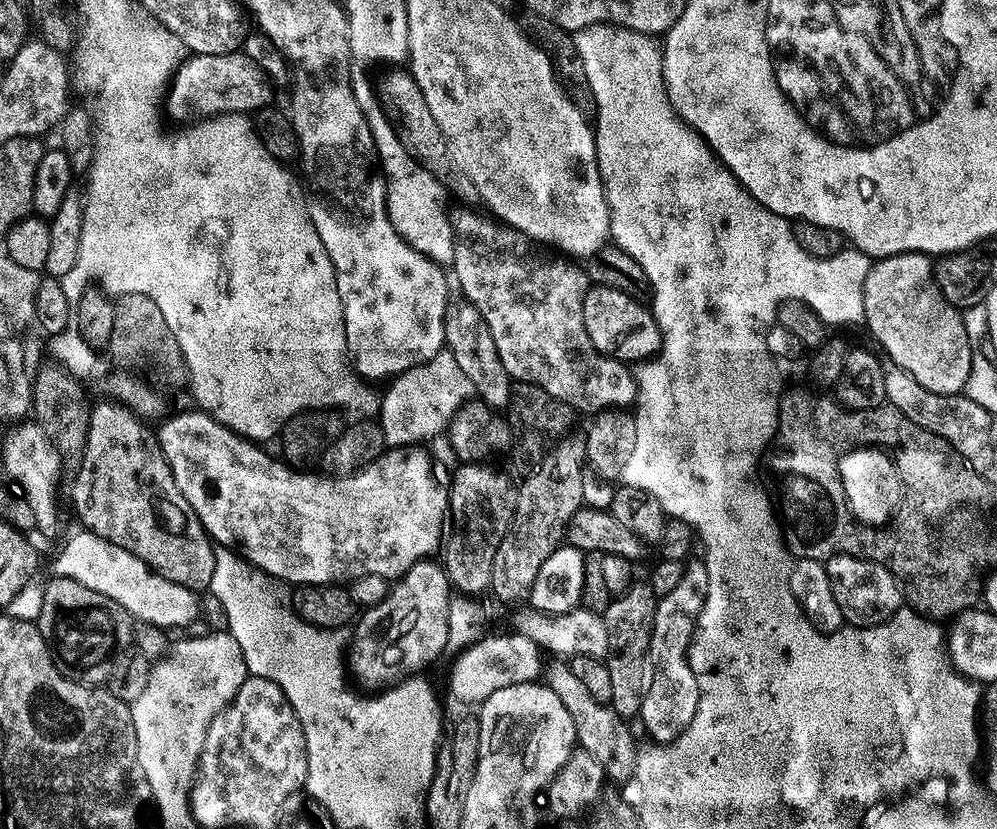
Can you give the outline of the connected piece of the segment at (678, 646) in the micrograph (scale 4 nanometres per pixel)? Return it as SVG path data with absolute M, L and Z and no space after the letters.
M689 563L684 569L684 577L670 590L670 594L659 597L656 601L656 613L654 614L654 630L650 634L650 646L648 647L648 666L646 669L646 683L644 686L644 697L638 717L639 723L644 723L644 728L649 732L655 743L671 744L673 740L690 726L690 718L694 718L694 710L698 710L698 684L700 680L690 670L689 650L692 645L692 636L696 633L698 614L706 602L708 593L708 568L705 565Z

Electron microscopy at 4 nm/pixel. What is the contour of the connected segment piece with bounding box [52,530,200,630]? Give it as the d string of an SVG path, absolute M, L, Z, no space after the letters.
M79 531L63 546L52 569L55 575L73 578L82 586L110 598L137 623L148 624L159 630L184 628L199 617L200 600L197 593L159 576L138 557L113 548L93 532Z

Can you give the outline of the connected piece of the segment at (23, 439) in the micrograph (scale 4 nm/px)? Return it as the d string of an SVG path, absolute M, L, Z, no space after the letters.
M20 422L15 425L16 428L4 440L4 468L20 483L23 499L28 508L34 514L36 519L36 528L44 532L56 532L60 528L60 504L56 501L56 491L60 488L60 468L62 461L59 455L53 451L51 444L42 434L40 425L35 422Z

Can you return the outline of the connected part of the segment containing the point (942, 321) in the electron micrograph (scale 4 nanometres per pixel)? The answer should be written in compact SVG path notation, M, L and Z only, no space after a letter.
M903 252L897 256L877 259L869 267L864 287L864 324L880 343L882 351L891 363L897 364L914 382L934 390L934 394L963 393L970 378L974 346L969 342L963 325L961 309L955 308L938 289L934 275L934 264L923 252Z

